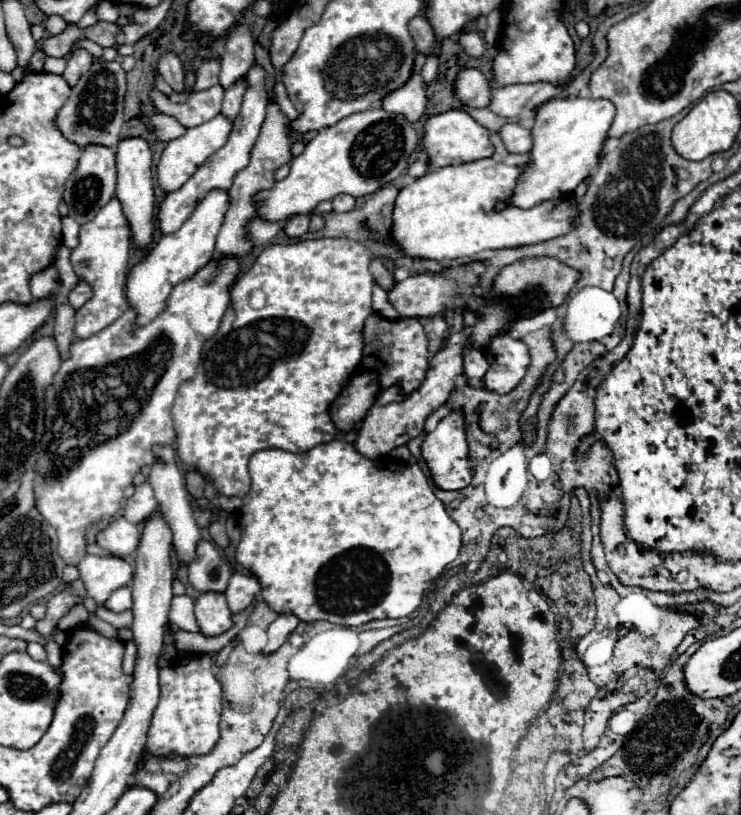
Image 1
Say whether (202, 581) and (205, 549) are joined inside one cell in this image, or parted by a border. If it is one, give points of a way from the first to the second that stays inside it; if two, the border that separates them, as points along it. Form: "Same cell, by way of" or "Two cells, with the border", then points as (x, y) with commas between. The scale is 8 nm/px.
Same cell, by way of (203, 565)

